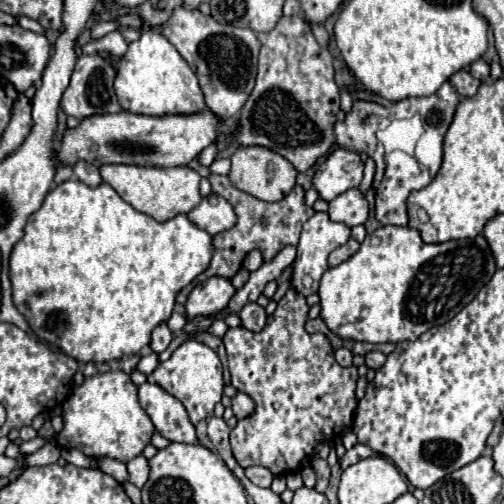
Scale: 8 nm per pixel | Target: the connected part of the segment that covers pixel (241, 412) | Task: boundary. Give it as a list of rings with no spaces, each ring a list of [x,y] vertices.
[[[239,392],[232,398],[231,408],[237,420],[242,420],[254,413],[255,404],[248,395]]]

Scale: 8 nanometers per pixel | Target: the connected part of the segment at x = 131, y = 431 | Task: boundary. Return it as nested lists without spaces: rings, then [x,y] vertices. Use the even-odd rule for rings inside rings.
[[[108,371],[84,379],[84,383],[68,395],[62,409],[64,429],[56,437],[58,445],[64,449],[78,449],[88,457],[110,457],[128,463],[142,455],[156,433],[156,427],[138,403],[138,387],[124,371]]]

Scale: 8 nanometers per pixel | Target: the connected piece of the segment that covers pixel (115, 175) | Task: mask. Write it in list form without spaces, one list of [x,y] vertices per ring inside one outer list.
[[[102,165],[102,179],[132,207],[154,217],[156,221],[168,221],[178,213],[192,211],[200,201],[200,173],[190,167],[168,167],[168,169],[144,169],[136,165]]]

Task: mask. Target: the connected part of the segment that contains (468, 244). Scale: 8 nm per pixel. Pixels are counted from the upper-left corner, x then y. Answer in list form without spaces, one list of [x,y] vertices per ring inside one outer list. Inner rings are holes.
[[[384,225],[370,233],[360,249],[338,267],[328,269],[320,281],[320,317],[332,333],[342,341],[364,341],[364,343],[400,343],[416,341],[430,327],[444,325],[450,321],[476,293],[490,281],[496,271],[494,257],[484,235],[462,241],[446,241],[426,245],[420,233],[410,227]]]

